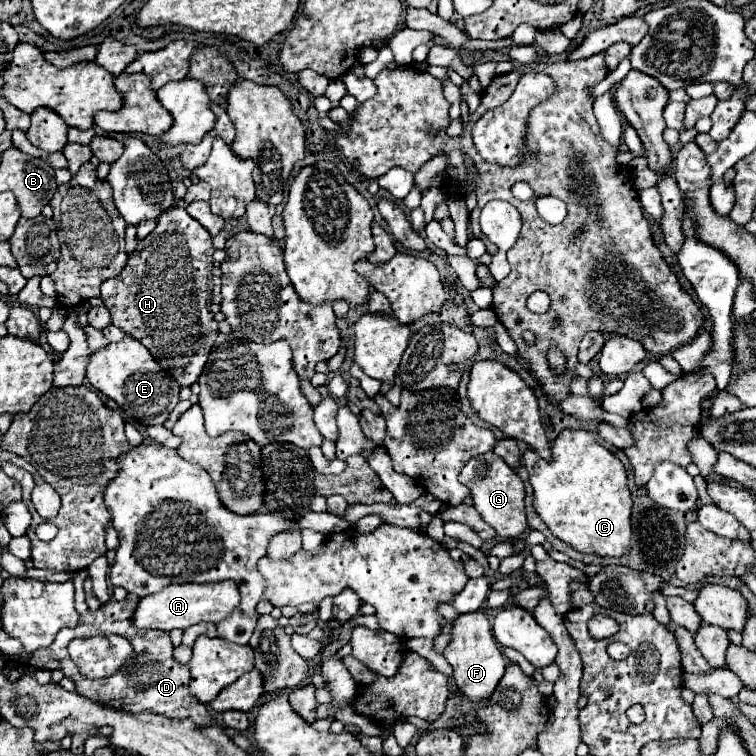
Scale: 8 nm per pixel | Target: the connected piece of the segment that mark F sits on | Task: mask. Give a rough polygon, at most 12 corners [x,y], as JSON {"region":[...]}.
{"region":[[460,614],[444,650],[458,690],[492,696],[506,672],[486,614]]}

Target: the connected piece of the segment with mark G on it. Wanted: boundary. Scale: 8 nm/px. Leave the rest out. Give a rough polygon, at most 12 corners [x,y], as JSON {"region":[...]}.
{"region":[[498,454],[462,468],[474,508],[500,538],[526,532],[524,482]]}

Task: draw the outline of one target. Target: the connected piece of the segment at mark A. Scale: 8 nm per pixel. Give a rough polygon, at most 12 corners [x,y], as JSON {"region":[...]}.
{"region":[[234,582],[172,584],[140,598],[132,626],[218,624],[240,604]]}

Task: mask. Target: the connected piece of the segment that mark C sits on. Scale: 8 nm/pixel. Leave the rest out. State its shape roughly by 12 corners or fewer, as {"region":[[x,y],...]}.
{"region":[[564,430],[526,450],[534,510],[578,552],[630,550],[624,464]]}

